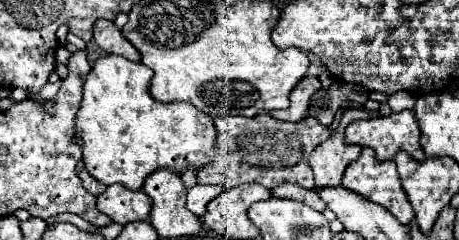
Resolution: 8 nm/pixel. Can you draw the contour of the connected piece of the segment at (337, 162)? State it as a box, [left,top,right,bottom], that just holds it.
[308,109,360,189]

